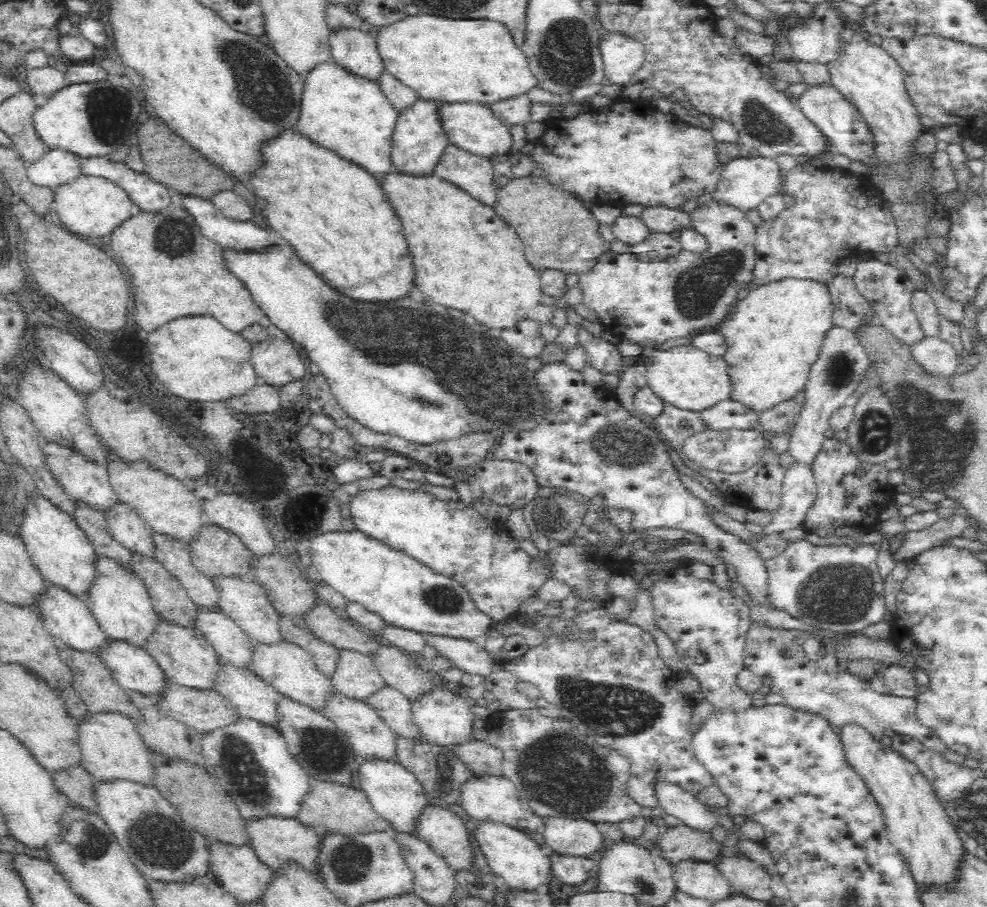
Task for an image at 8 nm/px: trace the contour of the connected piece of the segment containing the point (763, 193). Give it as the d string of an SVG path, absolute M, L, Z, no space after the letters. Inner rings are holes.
M753 157L750 159L736 158L724 166L720 182L711 194L714 201L728 203L744 212L756 209L762 201L779 192L782 170L773 158Z

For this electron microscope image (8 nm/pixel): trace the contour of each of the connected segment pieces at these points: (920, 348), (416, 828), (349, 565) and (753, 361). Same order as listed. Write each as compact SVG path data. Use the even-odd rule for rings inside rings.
M938 336L924 337L918 344L910 346L916 361L928 371L939 375L954 375L958 372L958 351Z
M426 804L413 824L413 833L444 857L453 870L469 870L474 858L469 833L456 814Z
M358 530L332 532L316 536L310 541L309 554L312 558L312 576L335 588L346 600L364 605L375 612L386 623L412 630L420 634L448 636L470 641L483 641L493 634L494 619L478 609L470 591L453 578L434 572L418 560L394 550Z
M784 277L768 281L756 286L743 300L736 301L732 311L716 328L724 335L728 345L724 360L734 383L730 398L758 412L796 396L809 379L811 366L820 354L828 330L835 325L833 314L834 306L828 282L808 277Z

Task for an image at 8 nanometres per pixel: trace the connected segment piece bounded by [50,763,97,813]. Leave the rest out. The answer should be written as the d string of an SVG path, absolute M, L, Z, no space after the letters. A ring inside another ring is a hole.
M76 763L50 773L54 787L66 796L71 804L82 805L92 813L97 812L93 800L94 778L82 765Z

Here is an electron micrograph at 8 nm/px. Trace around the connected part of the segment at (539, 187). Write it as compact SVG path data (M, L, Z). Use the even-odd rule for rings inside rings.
M532 175L514 177L506 186L497 188L497 200L493 204L494 210L510 226L520 234L524 246L526 246L526 258L532 268L542 270L561 270L566 274L581 275L590 272L599 256L608 250L608 243L602 238L600 224L592 216L592 212L576 198L572 198L568 192L560 190L543 178Z

